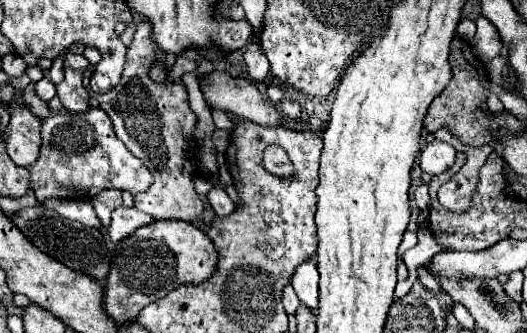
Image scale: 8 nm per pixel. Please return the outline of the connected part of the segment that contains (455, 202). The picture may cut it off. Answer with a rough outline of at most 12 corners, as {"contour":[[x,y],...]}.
{"contour":[[446,127],[434,137],[468,157],[462,171],[438,191],[452,213],[470,209],[478,171],[492,153],[490,145],[468,147]]}

